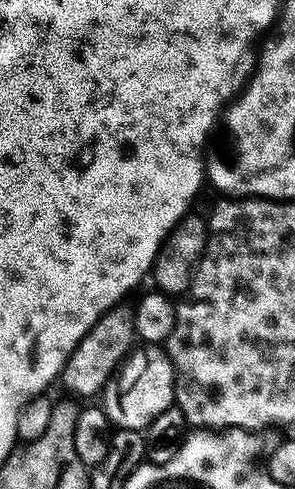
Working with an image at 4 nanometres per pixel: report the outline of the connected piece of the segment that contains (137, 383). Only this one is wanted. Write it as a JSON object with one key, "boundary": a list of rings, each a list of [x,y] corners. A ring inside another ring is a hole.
{"boundary":[[[142,345],[139,347],[140,349],[138,351],[133,350],[128,355],[128,357],[125,358],[125,361],[120,367],[115,380],[108,381],[104,386],[104,392],[102,394],[102,408],[107,414],[109,421],[112,422],[113,426],[115,426],[116,429],[139,429],[143,431],[147,427],[147,425],[154,423],[155,416],[160,415],[162,411],[166,411],[169,406],[171,406],[175,402],[175,381],[173,379],[173,367],[169,361],[167,352],[161,346]]]}

